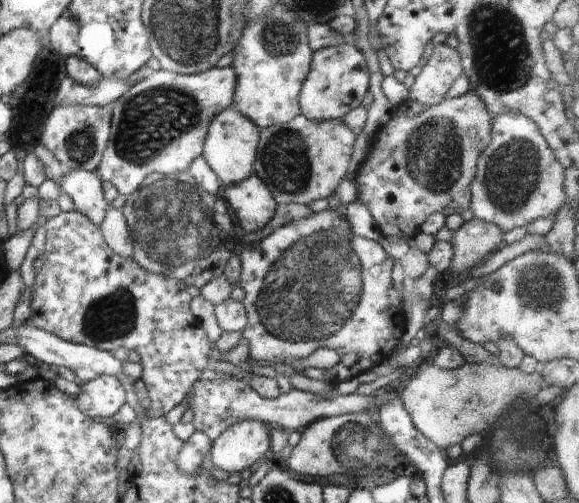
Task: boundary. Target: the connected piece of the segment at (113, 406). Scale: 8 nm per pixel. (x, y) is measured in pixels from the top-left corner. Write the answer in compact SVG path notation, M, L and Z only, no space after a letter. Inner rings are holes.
M101 375L80 383L81 392L75 402L85 416L108 420L126 403L126 394L117 377Z

